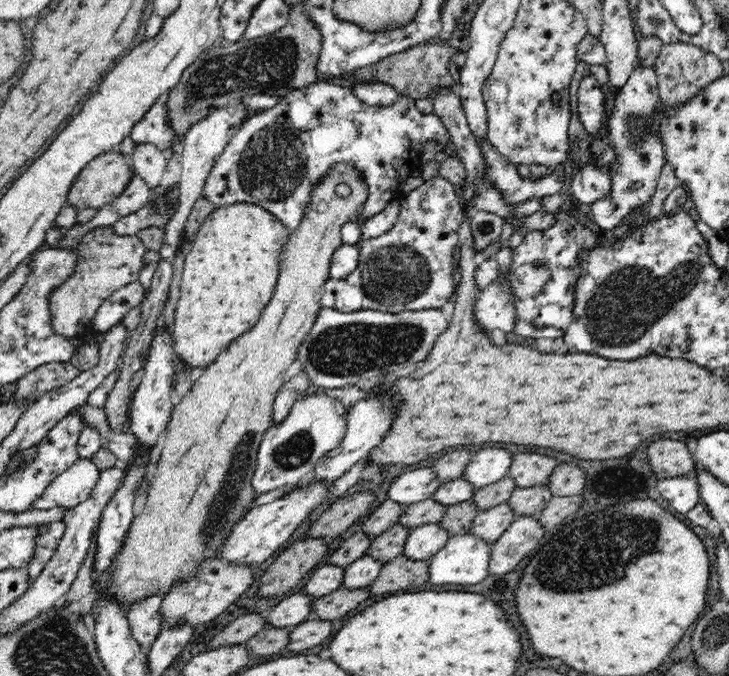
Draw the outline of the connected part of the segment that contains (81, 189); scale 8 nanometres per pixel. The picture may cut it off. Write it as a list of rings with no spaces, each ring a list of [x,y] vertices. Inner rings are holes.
[[[121,151],[101,154],[91,160],[75,178],[68,202],[78,211],[102,208],[125,191],[133,176],[133,169]]]

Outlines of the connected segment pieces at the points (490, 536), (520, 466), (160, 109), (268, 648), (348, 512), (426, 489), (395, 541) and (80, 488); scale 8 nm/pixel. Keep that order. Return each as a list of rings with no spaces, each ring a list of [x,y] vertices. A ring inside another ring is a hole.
[[[507,502],[493,506],[485,511],[480,510],[472,518],[468,533],[491,545],[502,536],[504,530],[510,526],[511,522],[514,522],[515,518],[514,511]]]
[[[519,453],[512,456],[512,464],[507,476],[514,479],[516,487],[546,486],[556,465],[556,460],[548,456]]]
[[[164,93],[144,115],[138,124],[131,128],[130,138],[136,145],[154,144],[160,151],[169,155],[177,141],[170,125],[169,93]]]
[[[266,626],[264,630],[246,640],[243,646],[248,649],[248,655],[257,656],[258,658],[280,654],[280,650],[286,648],[286,644],[288,644],[289,634],[290,628]]]
[[[360,492],[345,498],[338,498],[331,503],[316,521],[309,525],[305,538],[332,540],[350,528],[356,520],[367,516],[370,504],[374,502],[376,494]]]
[[[430,467],[401,472],[387,490],[387,498],[408,506],[422,500],[432,499],[432,494],[438,490],[440,481],[436,479]]]
[[[402,525],[391,526],[386,532],[373,537],[365,555],[381,563],[402,555],[409,531],[408,527]]]
[[[79,458],[46,487],[30,509],[50,510],[56,507],[73,509],[90,496],[99,474],[100,470],[90,459]]]

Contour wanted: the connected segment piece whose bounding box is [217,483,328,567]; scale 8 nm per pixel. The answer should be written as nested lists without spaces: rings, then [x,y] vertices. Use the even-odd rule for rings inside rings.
[[[312,483],[303,489],[296,489],[280,500],[250,509],[232,528],[224,544],[218,548],[217,557],[228,565],[248,565],[266,562],[273,557],[282,544],[286,544],[292,532],[304,522],[304,519],[328,494],[326,483]]]

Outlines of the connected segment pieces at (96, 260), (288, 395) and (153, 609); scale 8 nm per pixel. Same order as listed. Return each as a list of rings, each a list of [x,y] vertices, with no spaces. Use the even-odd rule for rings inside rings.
[[[96,227],[83,236],[77,249],[79,258],[76,272],[61,287],[52,291],[50,313],[52,327],[58,335],[78,338],[91,333],[94,316],[113,292],[138,281],[146,245],[137,234],[118,236],[112,227]]]
[[[300,371],[289,378],[280,387],[273,402],[273,420],[282,422],[290,412],[298,398],[304,397],[315,390],[313,382],[306,372]]]
[[[148,595],[142,600],[136,600],[126,609],[131,633],[145,652],[148,652],[152,642],[162,631],[162,625],[160,625],[161,602],[161,596]]]

